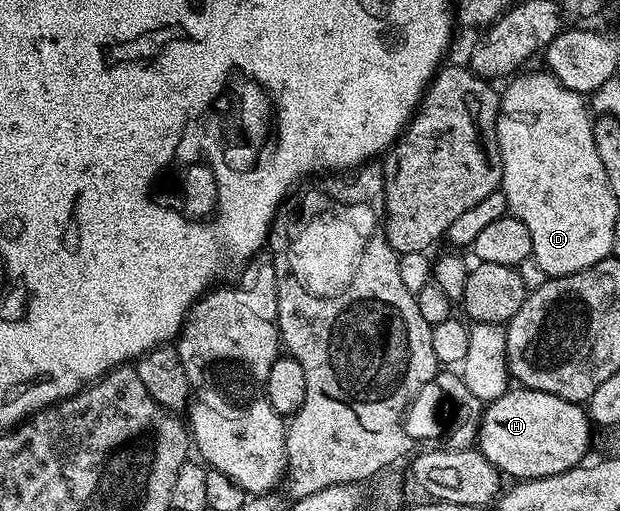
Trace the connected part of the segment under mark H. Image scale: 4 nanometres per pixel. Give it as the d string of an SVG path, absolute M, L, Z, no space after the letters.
M518 385L485 404L476 443L503 476L511 475L514 481L539 479L564 473L587 458L590 427L592 420L583 404Z

